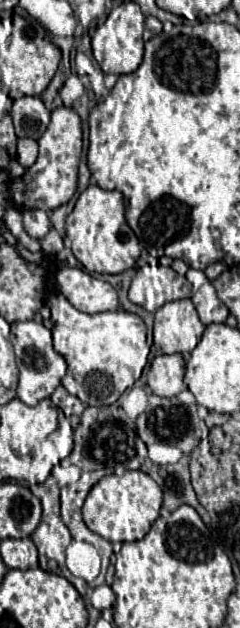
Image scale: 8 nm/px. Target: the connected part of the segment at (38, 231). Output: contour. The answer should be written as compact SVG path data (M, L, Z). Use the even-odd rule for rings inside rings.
M24 210L24 230L36 238L36 240L42 240L46 234L48 234L48 216L44 210Z

